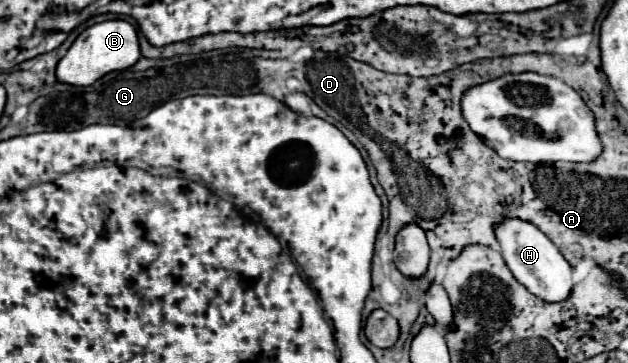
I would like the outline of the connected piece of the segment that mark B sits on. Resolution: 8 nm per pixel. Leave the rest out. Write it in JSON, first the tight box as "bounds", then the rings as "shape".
{"bounds":[57,19,141,85],"shape":[[[123,19],[101,21],[101,23],[85,29],[73,41],[69,51],[57,65],[57,79],[61,83],[69,83],[69,85],[91,85],[105,73],[127,69],[127,67],[135,65],[139,57],[141,57],[141,51],[139,51],[137,31],[131,23],[127,23]]]}

